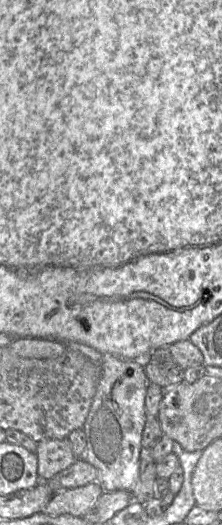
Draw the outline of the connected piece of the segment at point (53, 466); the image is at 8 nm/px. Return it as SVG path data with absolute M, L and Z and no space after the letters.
M68 438L50 439L37 442L38 476L48 481L57 473L70 467L76 457Z

